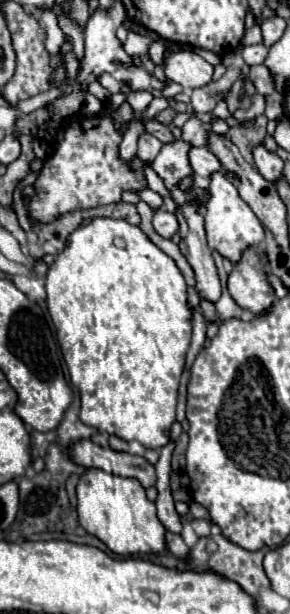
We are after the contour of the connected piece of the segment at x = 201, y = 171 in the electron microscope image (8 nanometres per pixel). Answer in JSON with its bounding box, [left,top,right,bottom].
[190,148,224,180]

